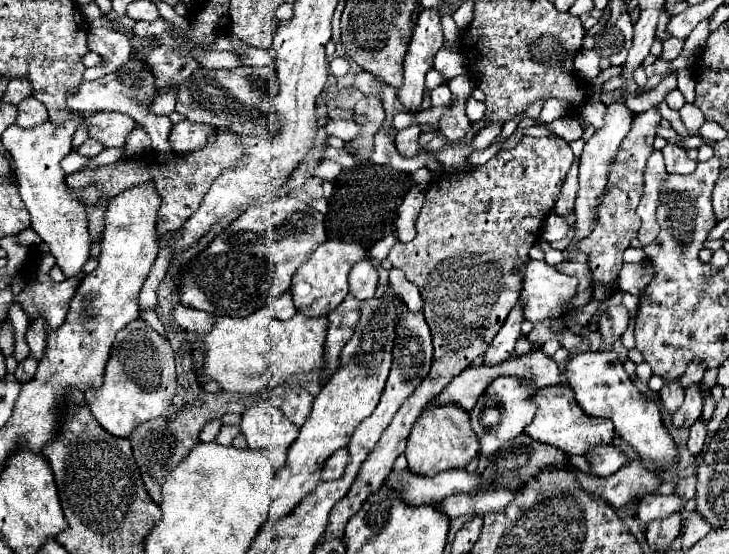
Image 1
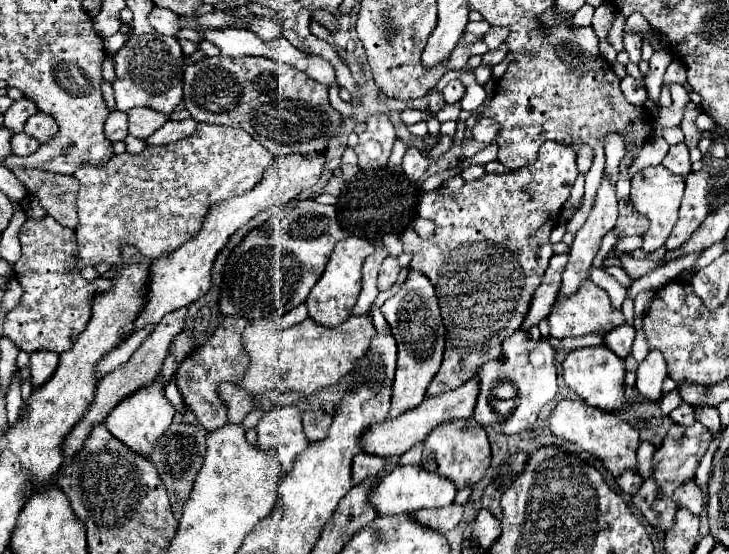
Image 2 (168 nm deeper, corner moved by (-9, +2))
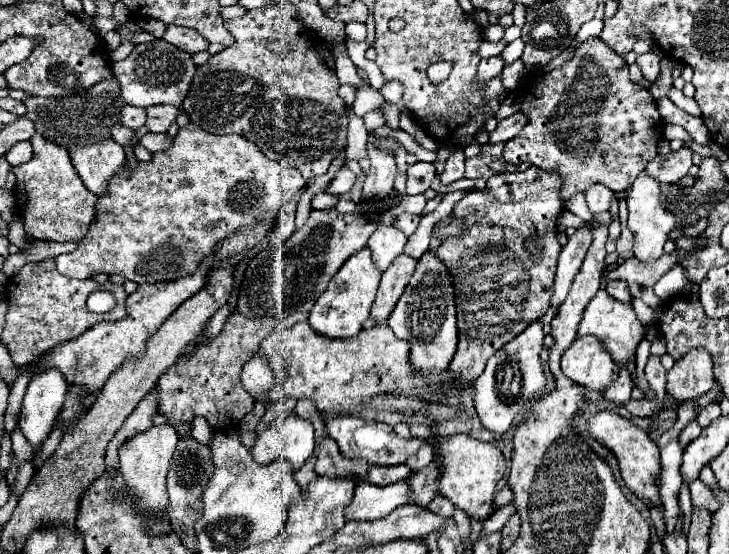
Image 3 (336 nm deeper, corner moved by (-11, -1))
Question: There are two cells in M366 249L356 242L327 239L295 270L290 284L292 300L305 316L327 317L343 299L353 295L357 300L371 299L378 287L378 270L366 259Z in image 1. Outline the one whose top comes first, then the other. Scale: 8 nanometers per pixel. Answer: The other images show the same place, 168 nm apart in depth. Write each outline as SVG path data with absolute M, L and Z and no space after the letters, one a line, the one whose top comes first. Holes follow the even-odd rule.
M327 239L295 270L290 284L292 300L305 316L327 317L348 296L348 274L353 265L366 257L366 249L356 242Z
M369 259L355 263L348 274L348 295L353 295L359 301L371 299L377 287L378 270Z

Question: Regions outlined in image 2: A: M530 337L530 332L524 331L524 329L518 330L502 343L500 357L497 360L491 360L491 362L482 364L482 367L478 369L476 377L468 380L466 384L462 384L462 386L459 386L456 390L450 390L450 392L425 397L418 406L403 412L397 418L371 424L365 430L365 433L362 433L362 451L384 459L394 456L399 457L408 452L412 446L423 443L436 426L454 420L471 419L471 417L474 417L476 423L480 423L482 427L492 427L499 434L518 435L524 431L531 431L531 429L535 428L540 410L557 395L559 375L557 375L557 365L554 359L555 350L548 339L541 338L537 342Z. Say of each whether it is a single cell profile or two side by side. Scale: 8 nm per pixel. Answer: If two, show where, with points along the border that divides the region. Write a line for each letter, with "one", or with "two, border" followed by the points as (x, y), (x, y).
A: two, border (477, 376), (478, 389), (472, 413), (473, 416)

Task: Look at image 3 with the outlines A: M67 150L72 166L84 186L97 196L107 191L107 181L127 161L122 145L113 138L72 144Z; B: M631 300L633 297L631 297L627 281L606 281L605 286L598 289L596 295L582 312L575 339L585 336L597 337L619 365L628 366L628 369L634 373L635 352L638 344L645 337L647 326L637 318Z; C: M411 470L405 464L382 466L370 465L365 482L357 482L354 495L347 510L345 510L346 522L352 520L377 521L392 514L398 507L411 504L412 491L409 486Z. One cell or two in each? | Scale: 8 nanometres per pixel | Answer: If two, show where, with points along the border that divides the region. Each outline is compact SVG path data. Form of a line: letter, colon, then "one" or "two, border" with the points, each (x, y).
A: one
B: two, border (605, 286), (604, 288), (614, 298), (630, 303)
C: two, border (407, 478), (404, 477), (383, 485), (365, 481)

